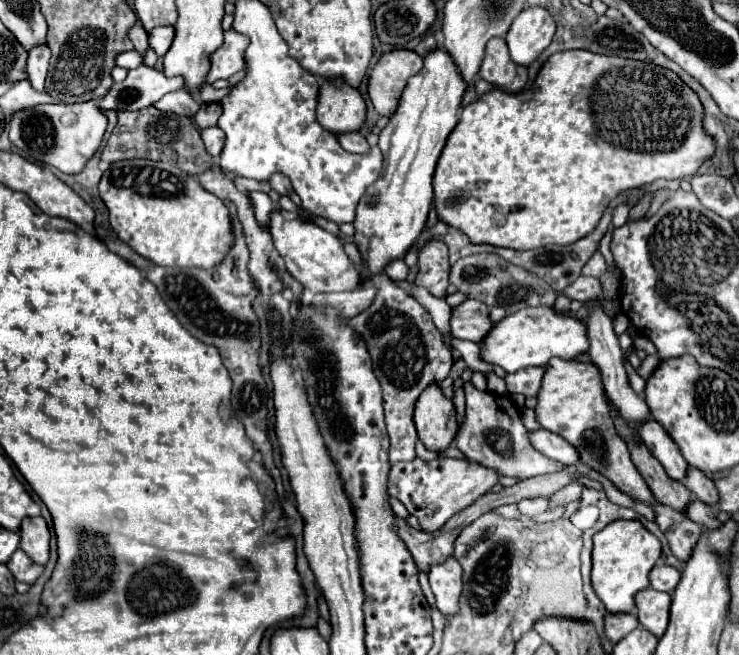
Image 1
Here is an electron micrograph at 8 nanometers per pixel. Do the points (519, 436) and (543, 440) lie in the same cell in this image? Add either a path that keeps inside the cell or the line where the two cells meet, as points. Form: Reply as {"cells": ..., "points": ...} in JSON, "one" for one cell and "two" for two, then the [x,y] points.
{"cells":"two","points":[[530,432],[530,442],[543,455],[562,463],[564,466]]}

